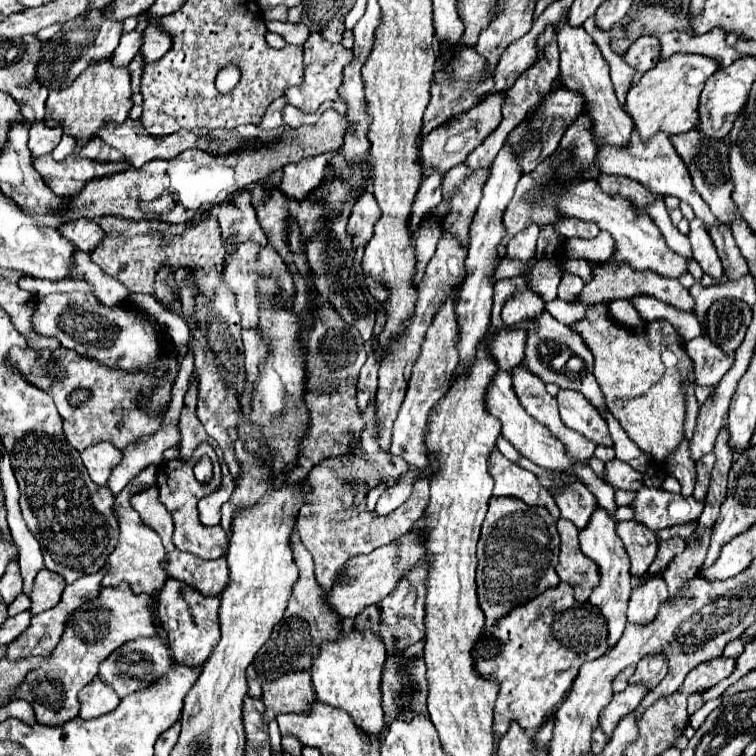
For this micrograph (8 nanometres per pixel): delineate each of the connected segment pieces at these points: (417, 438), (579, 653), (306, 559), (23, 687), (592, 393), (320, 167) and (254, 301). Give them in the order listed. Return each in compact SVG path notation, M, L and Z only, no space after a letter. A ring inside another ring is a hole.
M458 288L452 290L450 298L444 302L444 306L438 310L434 322L430 324L426 332L426 340L422 344L422 352L418 358L418 364L414 364L414 376L410 378L410 388L406 392L404 404L398 412L398 418L394 422L394 434L392 434L392 448L390 452L394 456L404 458L410 466L424 466L426 468L426 450L422 448L422 436L428 424L428 414L434 408L434 404L448 392L452 370L456 368L456 314L454 314L454 298L458 294Z
M560 582L558 588L552 588L550 592L544 592L542 596L536 596L534 600L508 612L490 628L490 634L484 632L478 638L478 644L474 644L472 650L478 676L496 680L500 684L498 700L494 706L494 732L504 736L504 732L510 728L510 722L514 720L522 730L540 728L548 720L548 716L560 706L564 694L570 690L578 668L586 660L600 658L606 652L606 622L602 620L598 608L590 606L588 602L578 604L572 596L570 584Z
M296 532L292 536L292 548L294 548L298 570L300 570L300 578L298 578L298 584L294 586L284 620L278 624L278 628L274 628L270 640L264 644L262 650L258 650L254 662L246 670L250 698L260 698L264 680L274 680L274 678L278 678L290 670L298 670L298 668L310 670L312 656L318 652L318 644L322 640L338 638L338 634L342 630L342 626L340 626L342 620L338 620L338 616L334 616L334 612L330 612L330 608L326 608L326 604L322 604L322 600L318 600L318 596L322 596L324 590L318 586L318 582L314 578L312 556L310 556L310 552L306 552L306 548L300 542Z
M128 584L102 588L102 596L82 604L70 614L58 646L44 658L40 668L26 674L22 684L16 688L14 698L24 698L30 702L40 724L64 724L66 720L78 716L78 692L94 680L100 660L104 660L126 640L156 636L154 614L148 608L150 602L152 600L146 594L132 594Z
M538 314L532 320L536 322L536 328L526 328L528 338L526 338L524 358L520 364L524 368L528 368L532 374L536 374L542 382L546 382L546 384L552 382L558 388L578 390L584 394L584 398L592 406L606 410L602 392L592 374L592 356L590 356L590 350L586 348L586 344L582 344L582 338L576 332L570 332L570 328L566 324L560 324L550 314Z
M324 154L286 164L286 168L282 172L280 190L286 196L292 196L296 200L306 200L306 196L310 196L312 190L318 188L320 180L322 180L322 172L326 172Z
M242 242L238 246L238 250L228 258L226 272L224 272L224 276L228 276L228 286L236 294L238 312L242 316L242 328L256 328L256 324L258 324L258 294L256 294L254 282L258 280L258 276L262 276L262 272L274 272L274 276L278 276L278 280L282 280L282 288L286 288L286 296L282 296L282 300L290 300L290 296L294 296L292 276L290 276L290 272L286 272L286 264L282 264L282 258L274 250L274 246Z

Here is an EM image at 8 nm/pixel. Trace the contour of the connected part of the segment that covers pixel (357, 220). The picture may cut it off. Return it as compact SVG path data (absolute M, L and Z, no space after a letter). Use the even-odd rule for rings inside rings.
M364 192L350 214L350 234L354 234L354 246L366 246L372 232L374 232L374 224L378 220L380 212L378 212L378 202L374 200L372 192Z

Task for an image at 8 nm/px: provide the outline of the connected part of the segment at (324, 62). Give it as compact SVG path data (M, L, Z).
M312 32L304 42L304 80L298 86L286 90L288 104L302 112L316 112L324 100L338 100L338 86L342 84L342 68L350 62L350 50L342 44L326 42L318 32Z

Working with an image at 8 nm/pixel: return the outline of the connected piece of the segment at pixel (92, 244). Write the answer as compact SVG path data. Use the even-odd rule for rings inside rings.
M76 220L72 224L60 226L58 230L62 232L62 236L72 240L76 248L84 248L86 252L96 248L96 244L102 240L102 228L98 228L98 224L94 224L92 220Z

